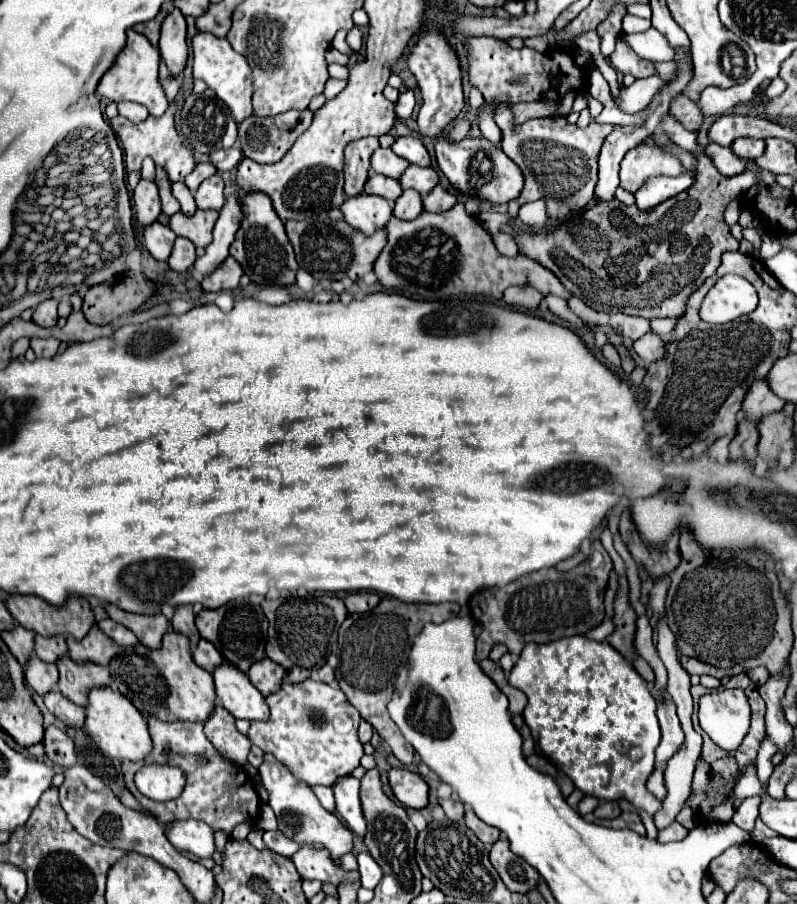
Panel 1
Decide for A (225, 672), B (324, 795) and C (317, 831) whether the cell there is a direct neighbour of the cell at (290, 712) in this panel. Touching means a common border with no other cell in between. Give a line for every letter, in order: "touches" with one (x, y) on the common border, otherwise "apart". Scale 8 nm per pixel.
A: touches (269, 713)
B: touches (321, 785)
C: touches (289, 769)

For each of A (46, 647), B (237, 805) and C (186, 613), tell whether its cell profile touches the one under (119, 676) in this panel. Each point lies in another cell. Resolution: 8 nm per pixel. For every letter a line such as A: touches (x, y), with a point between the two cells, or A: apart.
A: apart
B: touches (175, 721)
C: touches (182, 634)

